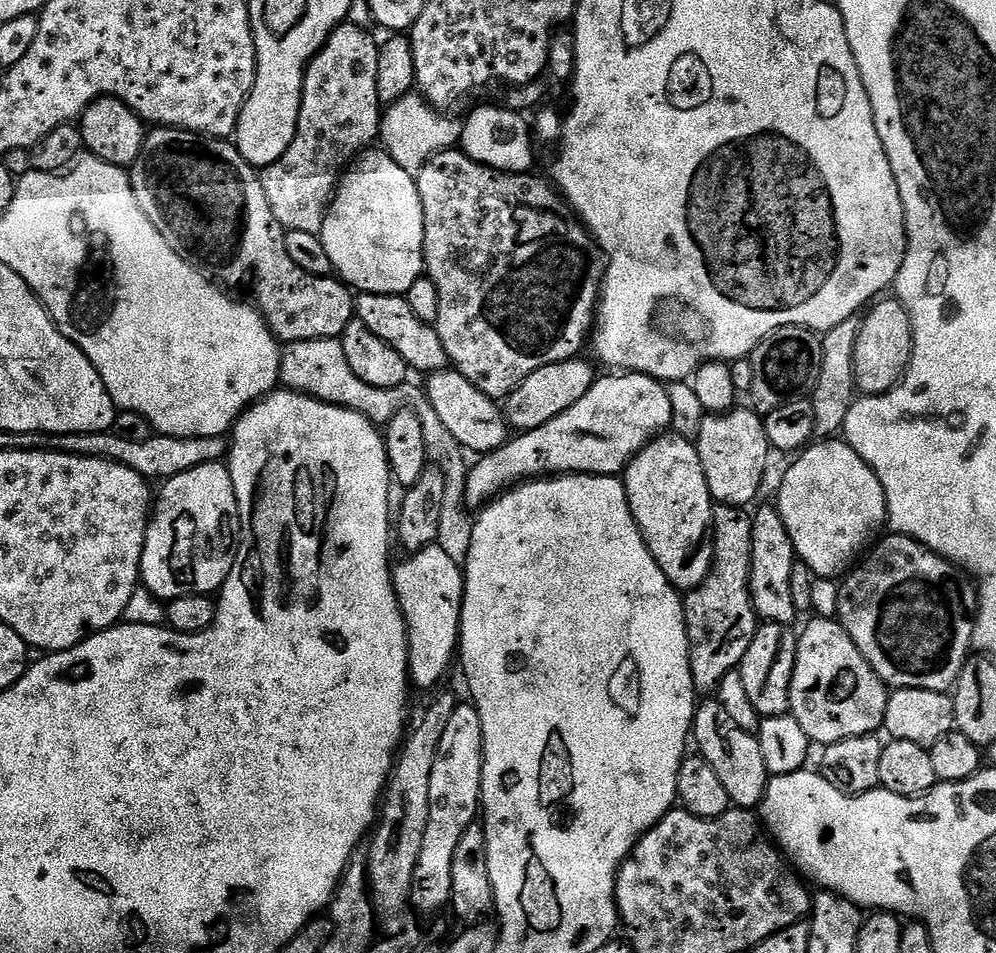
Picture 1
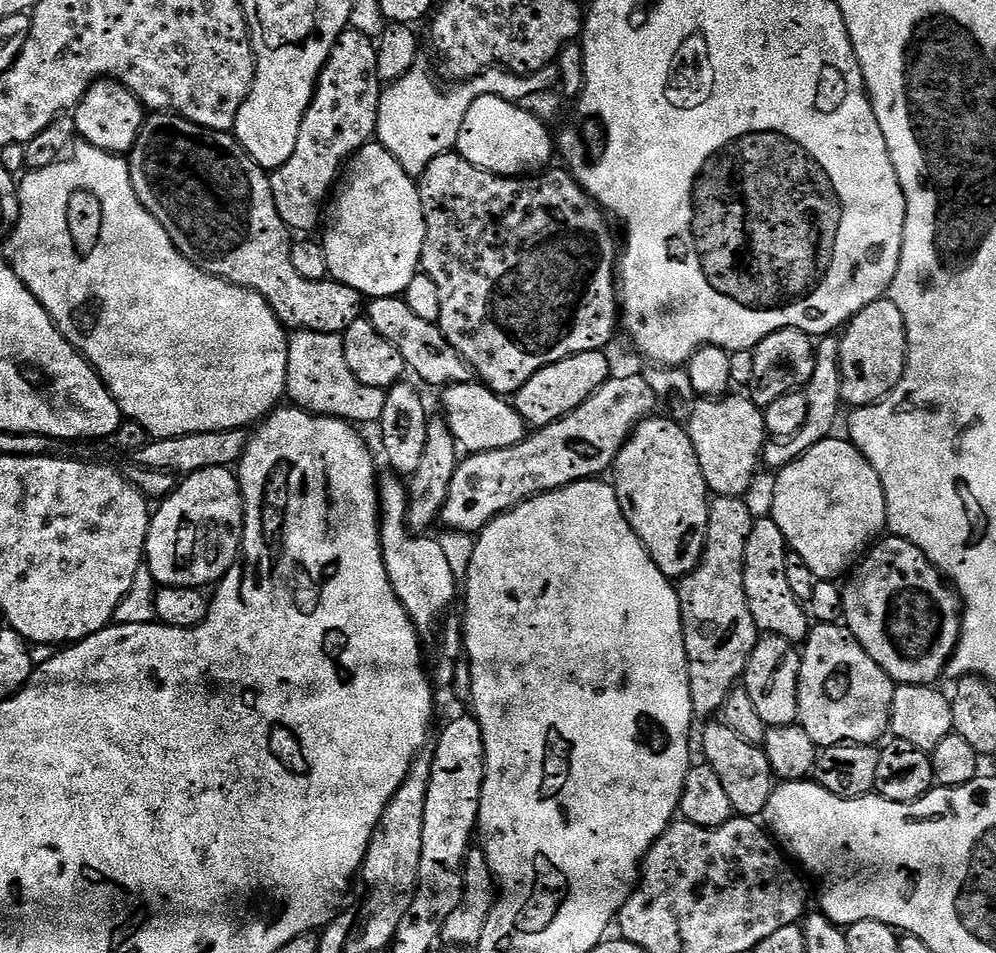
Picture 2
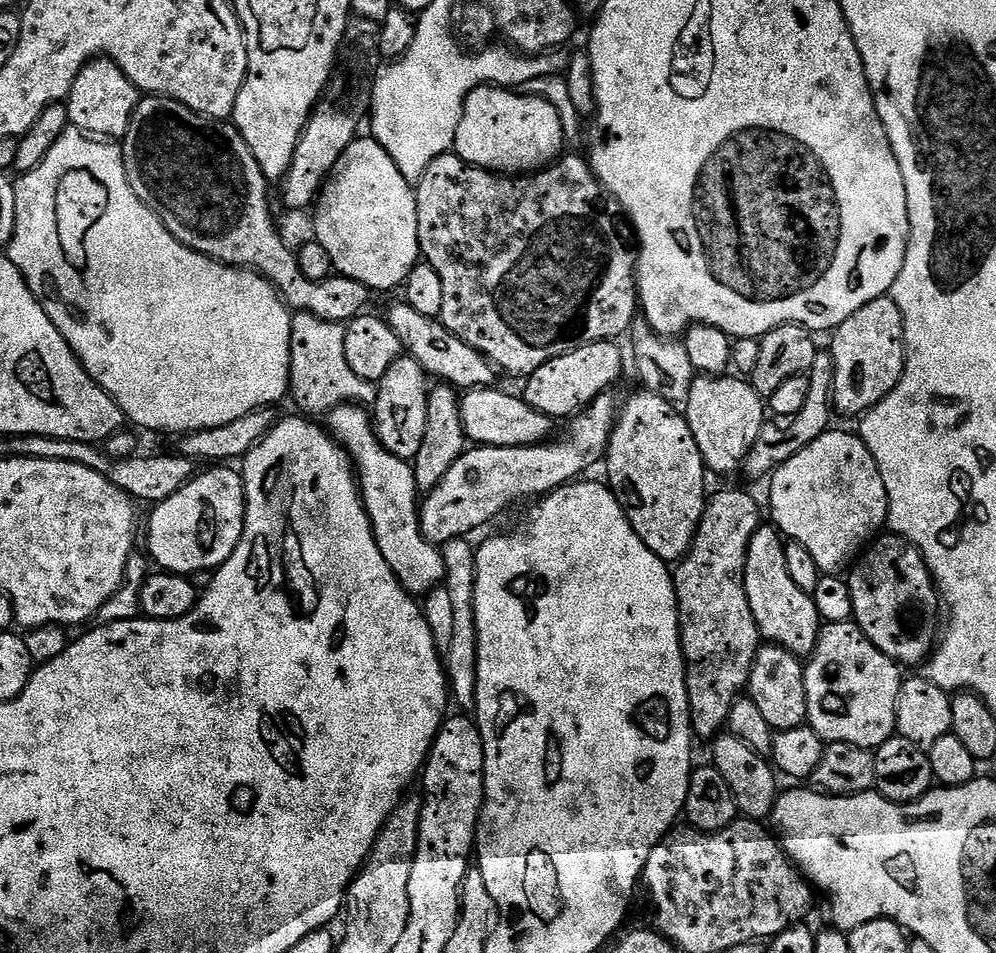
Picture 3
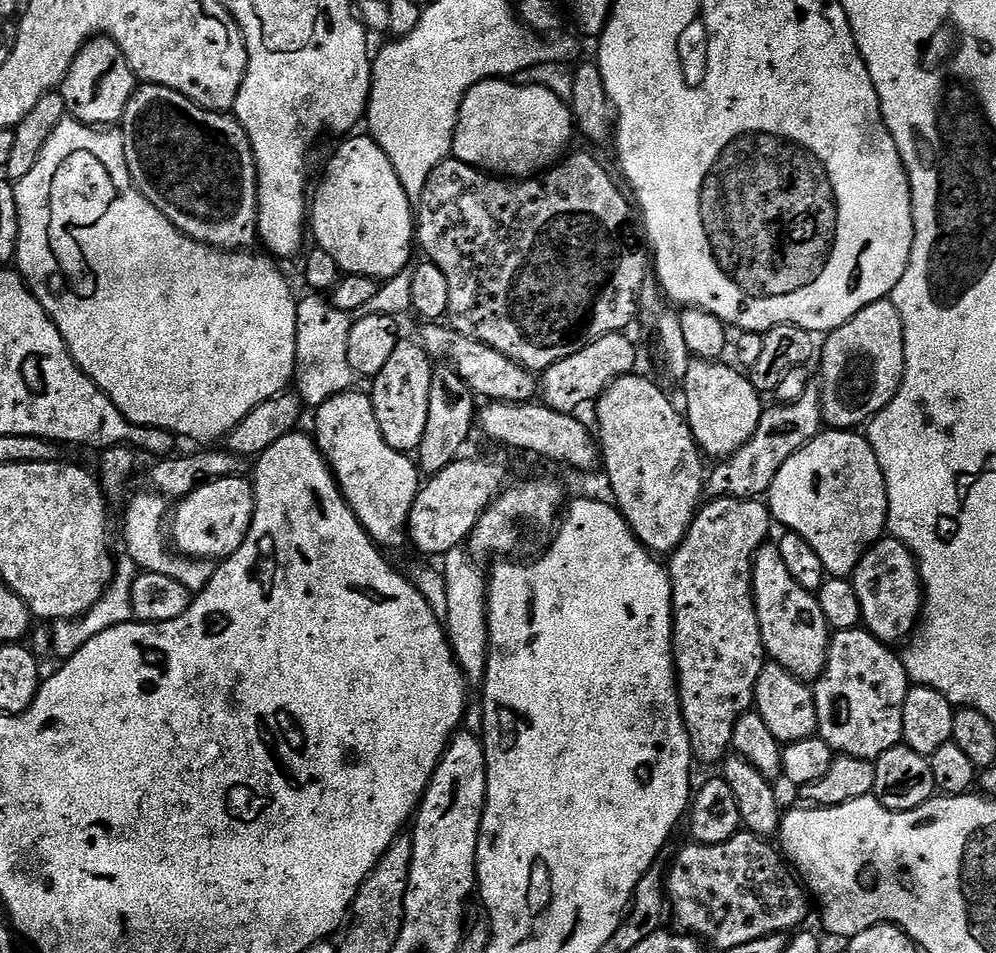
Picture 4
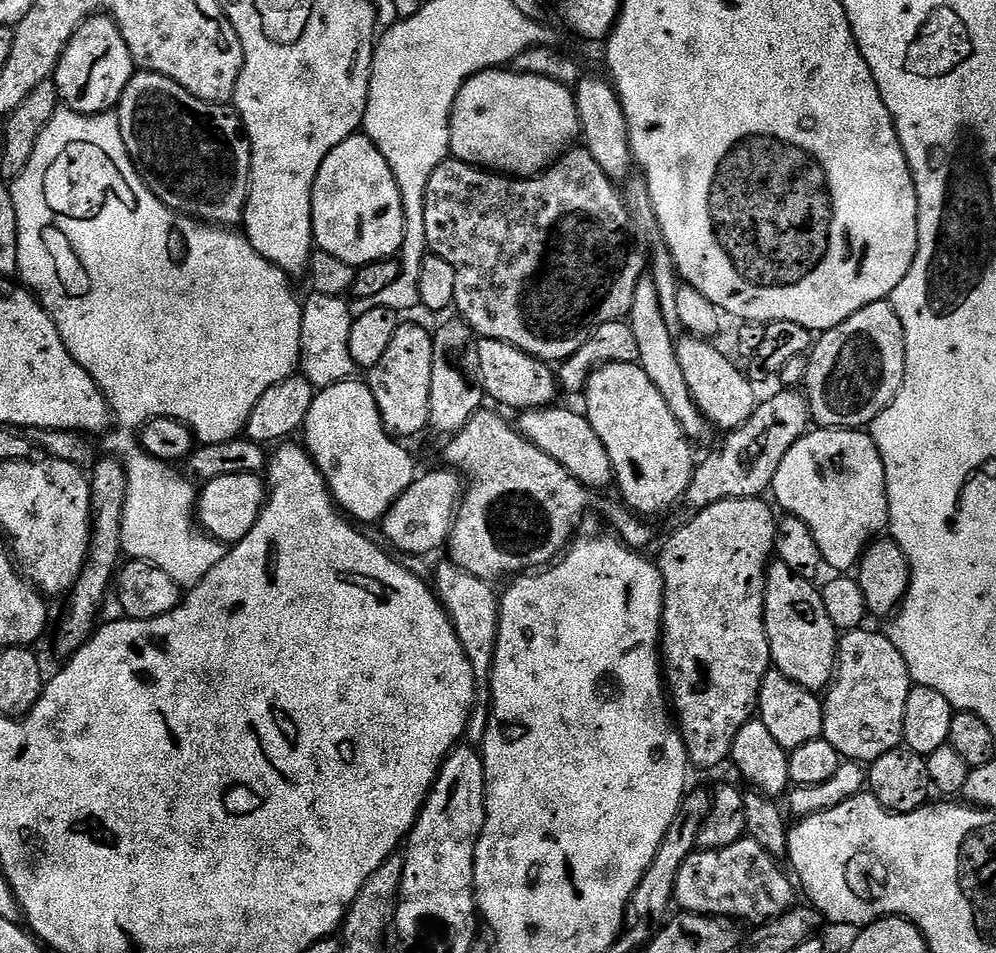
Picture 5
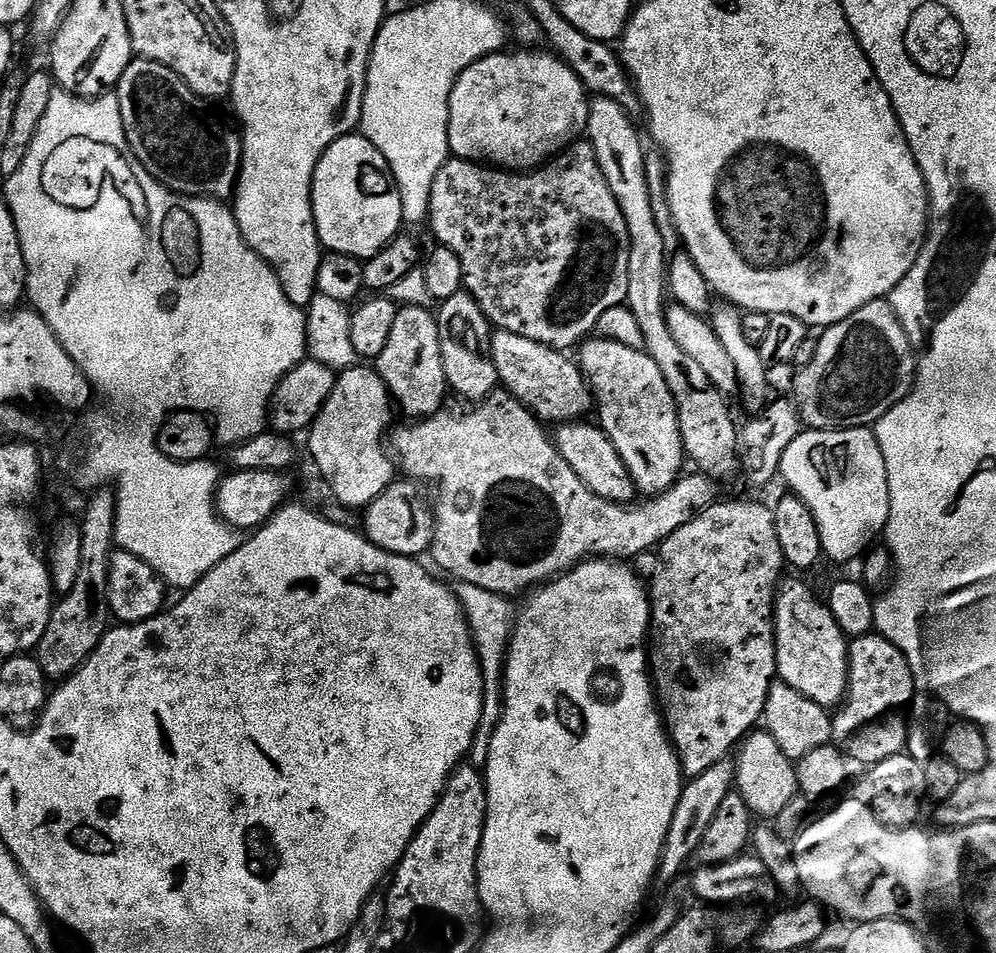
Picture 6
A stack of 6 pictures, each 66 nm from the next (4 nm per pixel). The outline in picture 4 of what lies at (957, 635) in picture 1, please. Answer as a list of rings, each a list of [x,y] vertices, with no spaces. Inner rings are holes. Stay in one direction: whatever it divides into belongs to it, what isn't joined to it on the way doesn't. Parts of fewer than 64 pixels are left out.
[[[881,538],[864,553],[850,577],[860,603],[863,627],[886,645],[911,637],[922,615],[922,585],[912,552],[895,538]]]

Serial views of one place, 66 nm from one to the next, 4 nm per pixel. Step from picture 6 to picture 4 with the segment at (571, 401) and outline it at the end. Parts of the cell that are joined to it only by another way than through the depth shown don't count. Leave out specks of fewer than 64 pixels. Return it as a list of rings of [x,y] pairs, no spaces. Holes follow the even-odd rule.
[[[428,322],[423,327],[418,333],[418,339],[428,351],[428,355],[433,361],[447,362],[455,368],[456,375],[466,382],[468,389],[477,397],[485,396],[483,399],[488,402],[523,404],[537,395],[537,377],[520,364],[506,358],[506,354],[498,354],[498,350],[455,332],[452,327],[440,322]]]

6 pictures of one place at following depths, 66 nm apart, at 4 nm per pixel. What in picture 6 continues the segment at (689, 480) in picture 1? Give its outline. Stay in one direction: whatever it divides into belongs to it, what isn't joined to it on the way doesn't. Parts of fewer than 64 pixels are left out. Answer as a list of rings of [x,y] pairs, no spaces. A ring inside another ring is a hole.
[[[589,338],[579,345],[578,367],[584,373],[588,387],[594,397],[594,412],[600,415],[599,428],[610,438],[614,450],[622,458],[628,476],[636,487],[637,493],[651,498],[673,488],[685,471],[686,457],[684,443],[676,417],[676,407],[672,405],[672,396],[661,378],[657,366],[647,352],[598,338]]]

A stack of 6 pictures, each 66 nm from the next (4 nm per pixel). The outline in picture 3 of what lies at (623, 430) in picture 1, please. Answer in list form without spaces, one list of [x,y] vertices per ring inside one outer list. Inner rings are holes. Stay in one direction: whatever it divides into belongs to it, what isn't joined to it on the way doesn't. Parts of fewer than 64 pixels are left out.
[[[605,394],[588,405],[583,412],[578,412],[571,417],[569,424],[572,425],[551,442],[541,442],[530,446],[506,446],[505,448],[469,447],[458,458],[458,462],[454,462],[454,466],[446,470],[446,478],[438,482],[436,489],[423,497],[419,505],[422,535],[429,543],[437,546],[449,544],[452,540],[471,537],[471,532],[478,531],[483,524],[488,524],[495,516],[502,515],[511,504],[516,504],[519,500],[528,500],[531,496],[543,498],[548,493],[564,487],[565,484],[573,483],[577,478],[583,477],[580,476],[583,472],[590,471],[599,460],[601,463],[607,457],[608,443],[616,426],[617,417],[618,400],[616,404],[612,394]]]

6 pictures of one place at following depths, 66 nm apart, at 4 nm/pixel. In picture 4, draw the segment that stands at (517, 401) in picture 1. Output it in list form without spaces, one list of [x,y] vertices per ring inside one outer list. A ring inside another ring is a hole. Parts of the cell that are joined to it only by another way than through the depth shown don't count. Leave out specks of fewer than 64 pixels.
[[[607,332],[582,350],[545,368],[538,380],[538,396],[547,408],[576,414],[583,404],[591,405],[599,400],[600,393],[619,376],[627,376],[636,371],[636,348],[631,338],[624,332]]]

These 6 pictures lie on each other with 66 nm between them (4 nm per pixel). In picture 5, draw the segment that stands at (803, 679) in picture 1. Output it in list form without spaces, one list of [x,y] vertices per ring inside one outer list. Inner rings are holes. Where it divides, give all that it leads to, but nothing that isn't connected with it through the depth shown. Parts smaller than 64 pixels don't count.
[[[861,626],[839,637],[836,645],[836,674],[822,696],[823,739],[828,740],[830,746],[840,752],[841,757],[852,762],[871,762],[882,758],[882,754],[901,747],[904,739],[906,698],[914,687],[906,658],[898,654],[898,646],[894,646],[894,642],[890,642],[890,638],[883,631],[867,632],[866,629],[867,627]]]

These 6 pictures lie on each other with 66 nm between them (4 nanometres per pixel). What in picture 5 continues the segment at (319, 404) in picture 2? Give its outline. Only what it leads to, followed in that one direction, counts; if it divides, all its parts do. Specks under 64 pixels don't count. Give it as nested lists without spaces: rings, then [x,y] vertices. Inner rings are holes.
[[[312,292],[309,300],[303,301],[302,338],[300,339],[299,371],[309,380],[313,389],[321,390],[343,380],[353,379],[358,369],[354,358],[350,358],[348,339],[354,319],[354,311],[343,296]]]

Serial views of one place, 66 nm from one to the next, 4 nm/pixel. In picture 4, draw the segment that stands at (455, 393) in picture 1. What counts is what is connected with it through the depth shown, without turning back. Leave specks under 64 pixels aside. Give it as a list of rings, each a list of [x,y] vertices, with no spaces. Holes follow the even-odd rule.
[[[488,402],[479,409],[478,428],[492,440],[505,444],[508,448],[517,448],[520,452],[533,452],[536,456],[545,456],[556,464],[569,464],[580,472],[588,472],[597,467],[601,459],[598,440],[588,433],[588,428],[575,415],[547,408],[542,402],[523,404],[502,404]]]

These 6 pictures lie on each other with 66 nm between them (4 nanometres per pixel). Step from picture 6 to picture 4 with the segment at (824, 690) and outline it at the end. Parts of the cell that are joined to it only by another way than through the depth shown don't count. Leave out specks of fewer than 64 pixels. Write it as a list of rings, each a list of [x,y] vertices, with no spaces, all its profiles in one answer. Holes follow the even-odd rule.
[[[766,542],[756,551],[752,561],[752,600],[756,603],[760,637],[767,659],[782,666],[799,680],[814,682],[818,679],[824,672],[828,657],[830,629],[826,622],[826,614],[822,614],[822,606],[816,601],[816,593],[808,592],[802,586],[798,586],[794,578],[790,578],[790,570],[786,570],[786,562],[782,562],[782,554],[775,543]]]

